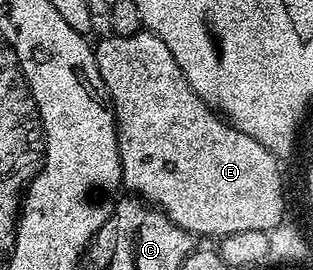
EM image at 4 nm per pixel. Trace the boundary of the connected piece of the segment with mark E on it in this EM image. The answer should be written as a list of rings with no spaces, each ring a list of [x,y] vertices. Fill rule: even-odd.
[[[141,30],[129,36],[109,35],[95,45],[98,74],[102,74],[102,82],[108,91],[108,99],[112,105],[112,112],[116,116],[116,133],[118,134],[118,154],[122,166],[122,184],[131,195],[147,202],[151,207],[159,208],[167,214],[182,230],[200,236],[229,236],[238,230],[262,230],[268,232],[274,229],[285,219],[286,206],[284,206],[284,184],[280,181],[281,161],[262,142],[254,142],[250,134],[242,134],[233,128],[227,120],[221,118],[186,82],[178,62],[174,62],[174,54],[166,47],[166,42],[158,38],[153,32]]]

